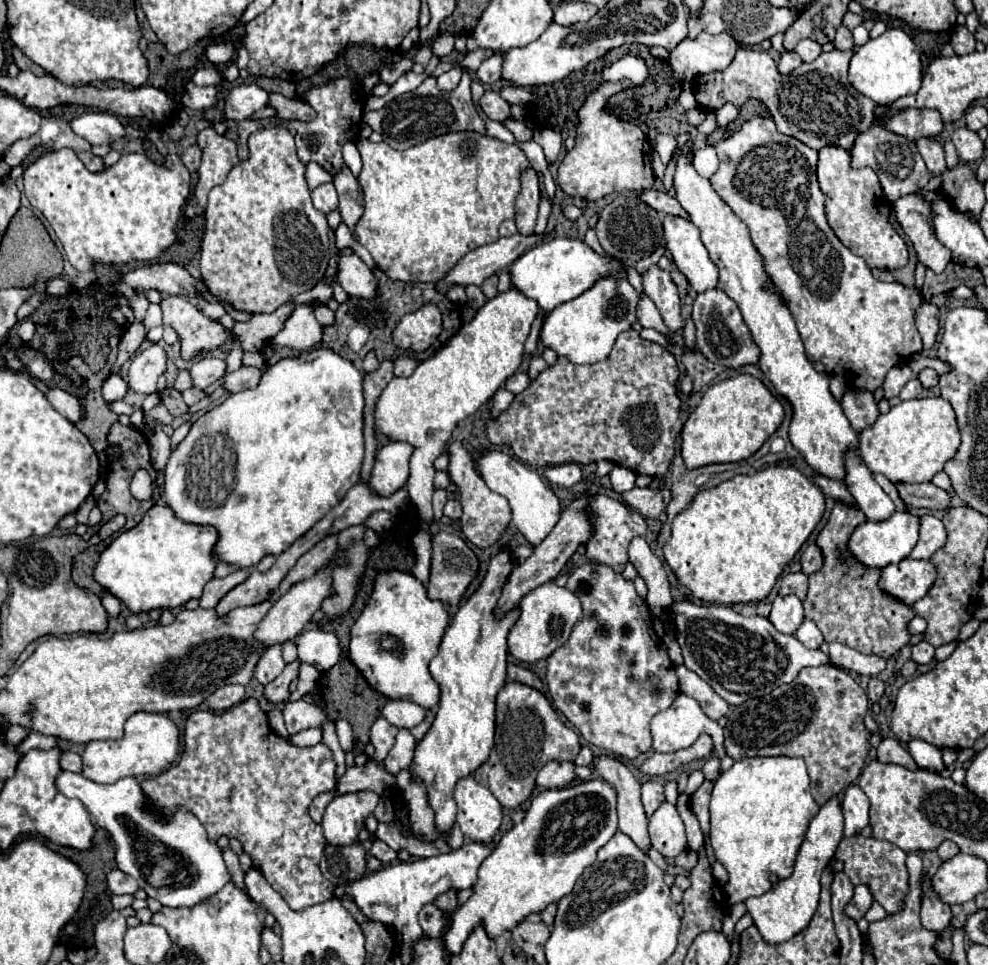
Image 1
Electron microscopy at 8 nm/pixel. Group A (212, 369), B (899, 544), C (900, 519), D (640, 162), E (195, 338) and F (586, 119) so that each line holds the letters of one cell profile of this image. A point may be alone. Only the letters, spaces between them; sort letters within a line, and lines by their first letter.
A
B C
D F
E

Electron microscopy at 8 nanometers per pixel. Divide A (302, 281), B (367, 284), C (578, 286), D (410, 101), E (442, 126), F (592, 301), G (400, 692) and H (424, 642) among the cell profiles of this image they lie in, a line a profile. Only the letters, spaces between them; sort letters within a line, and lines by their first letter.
A
B
C
D E
F
G H

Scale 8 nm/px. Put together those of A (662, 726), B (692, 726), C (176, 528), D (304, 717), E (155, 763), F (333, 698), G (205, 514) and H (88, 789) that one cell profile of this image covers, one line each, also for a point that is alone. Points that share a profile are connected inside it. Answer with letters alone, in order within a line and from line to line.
A B
C
D
E
F
G
H

